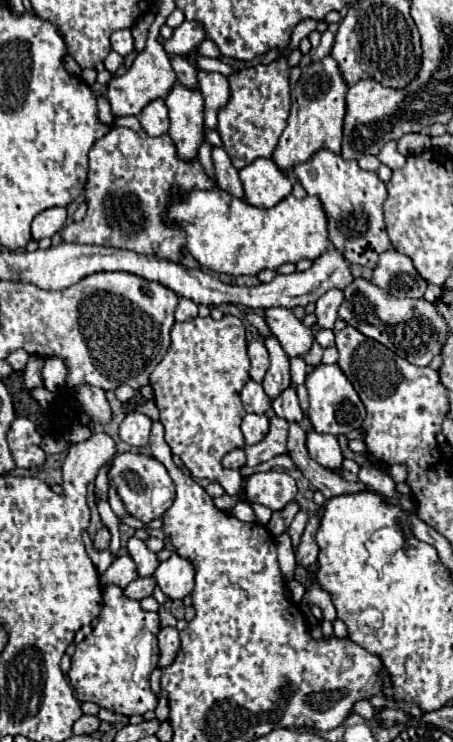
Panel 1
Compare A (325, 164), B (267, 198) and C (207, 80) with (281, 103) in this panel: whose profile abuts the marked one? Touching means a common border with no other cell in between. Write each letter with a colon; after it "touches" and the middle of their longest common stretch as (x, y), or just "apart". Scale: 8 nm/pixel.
A: apart
B: touches (254, 160)
C: touches (224, 105)

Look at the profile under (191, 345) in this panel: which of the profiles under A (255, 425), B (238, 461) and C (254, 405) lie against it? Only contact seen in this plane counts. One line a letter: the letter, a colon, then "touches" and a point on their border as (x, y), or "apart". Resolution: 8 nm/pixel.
A: touches (242, 431)
B: touches (223, 458)
C: touches (240, 397)

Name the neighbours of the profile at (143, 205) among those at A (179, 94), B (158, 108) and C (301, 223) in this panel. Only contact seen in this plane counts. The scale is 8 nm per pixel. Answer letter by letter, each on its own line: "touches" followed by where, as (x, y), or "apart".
A: touches (177, 150)
B: touches (150, 135)
C: touches (165, 211)

